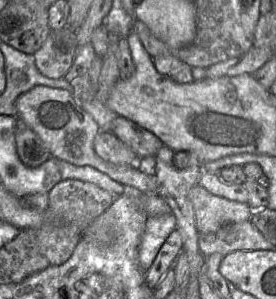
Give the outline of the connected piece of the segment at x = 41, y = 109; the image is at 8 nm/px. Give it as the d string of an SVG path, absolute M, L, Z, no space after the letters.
M38 85L18 97L16 109L17 117L40 137L51 157L75 166L91 166L124 186L136 188L143 193L157 193L155 175L142 173L136 165L115 165L95 153L93 143L100 128L91 115L77 104L72 92Z

